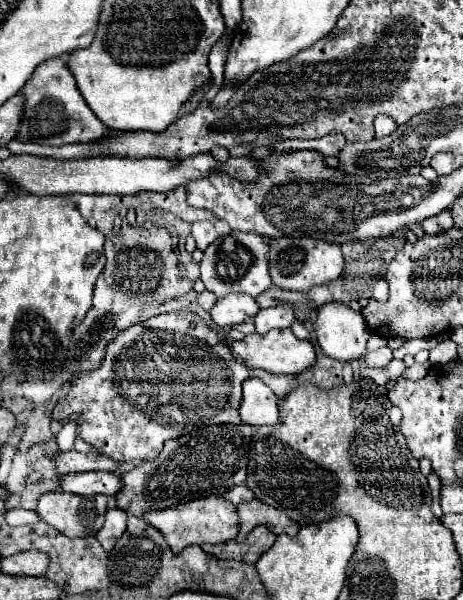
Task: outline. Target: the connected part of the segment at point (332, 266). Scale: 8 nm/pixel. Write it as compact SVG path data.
M301 237L301 239L269 239L269 275L275 287L287 291L307 291L311 287L329 283L337 279L343 271L341 245L327 243L321 239Z

